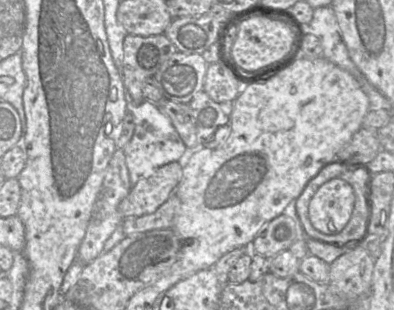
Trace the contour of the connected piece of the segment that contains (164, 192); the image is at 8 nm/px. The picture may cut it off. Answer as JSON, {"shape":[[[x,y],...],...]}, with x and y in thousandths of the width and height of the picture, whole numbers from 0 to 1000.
{"shape":[[[454,519],[401,542],[383,568],[350,584],[305,652],[315,706],[393,684],[442,623],[464,565]]]}

